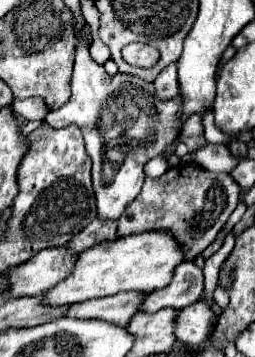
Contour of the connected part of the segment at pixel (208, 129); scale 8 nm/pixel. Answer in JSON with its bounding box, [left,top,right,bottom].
[203,110,229,145]

